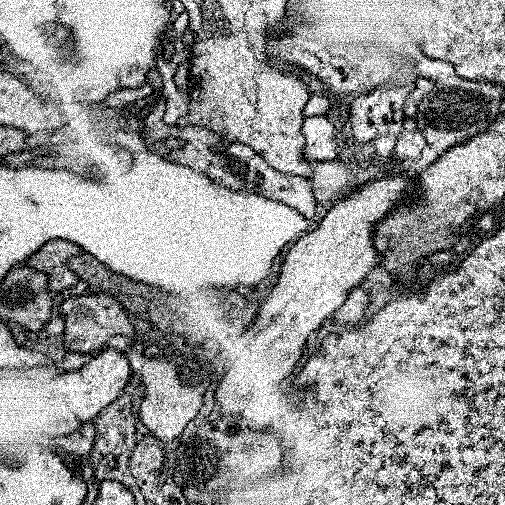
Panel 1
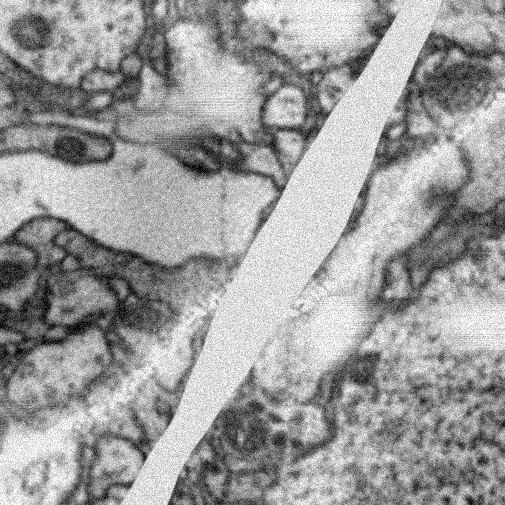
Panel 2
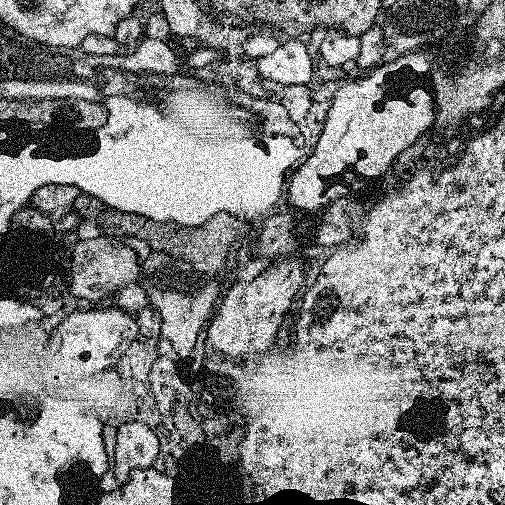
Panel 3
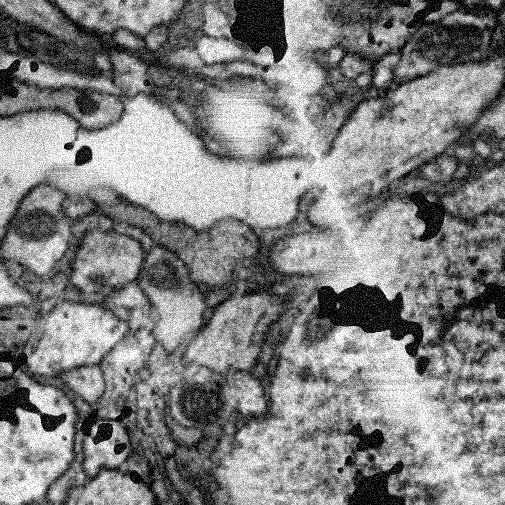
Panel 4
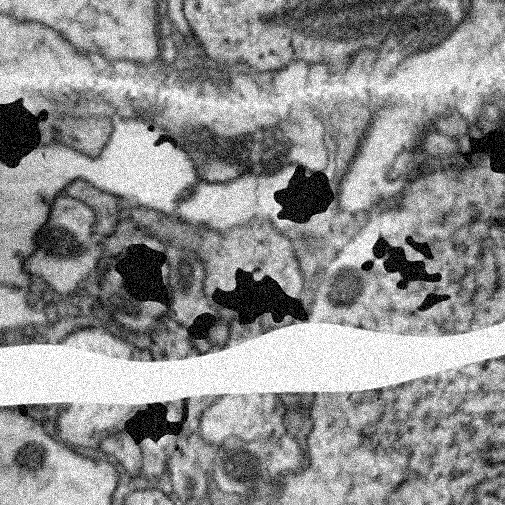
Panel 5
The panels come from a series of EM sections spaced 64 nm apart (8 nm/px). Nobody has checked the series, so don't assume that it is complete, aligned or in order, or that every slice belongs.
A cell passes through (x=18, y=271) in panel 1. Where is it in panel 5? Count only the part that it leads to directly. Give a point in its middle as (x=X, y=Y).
(x=66, y=253)

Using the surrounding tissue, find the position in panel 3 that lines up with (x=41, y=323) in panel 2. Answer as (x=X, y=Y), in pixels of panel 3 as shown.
(x=61, y=294)

